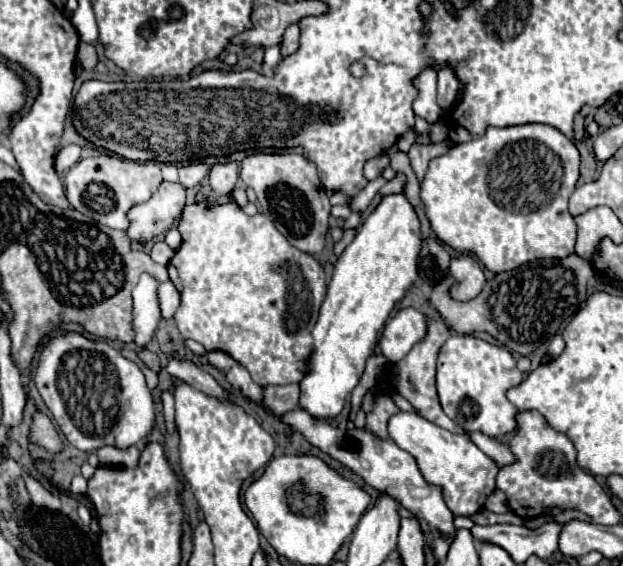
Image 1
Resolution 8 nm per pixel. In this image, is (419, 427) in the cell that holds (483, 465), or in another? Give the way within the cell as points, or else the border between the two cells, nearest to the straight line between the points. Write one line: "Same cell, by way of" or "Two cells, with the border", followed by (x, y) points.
Same cell, by way of (467, 461)

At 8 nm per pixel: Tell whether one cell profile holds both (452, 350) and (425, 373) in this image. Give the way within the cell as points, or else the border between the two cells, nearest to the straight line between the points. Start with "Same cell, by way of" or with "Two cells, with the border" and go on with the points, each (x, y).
Two cells, with the border (451, 332), (437, 358), (436, 389), (443, 412), (459, 428), (465, 430), (465, 433)

